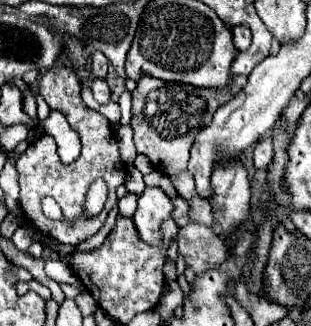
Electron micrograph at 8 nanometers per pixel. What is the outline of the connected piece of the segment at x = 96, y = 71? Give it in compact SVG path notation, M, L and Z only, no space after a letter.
M102 52L92 54L92 74L96 78L106 78L108 74L108 58Z

